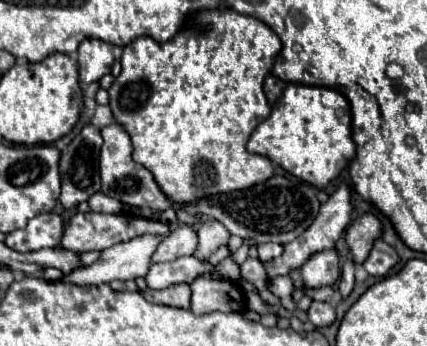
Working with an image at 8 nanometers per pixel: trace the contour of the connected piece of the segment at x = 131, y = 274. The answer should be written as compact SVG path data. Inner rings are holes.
M143 234L137 236L133 240L127 242L119 242L107 250L103 250L101 258L97 262L93 262L91 266L85 266L81 270L71 272L69 276L65 276L65 282L71 284L79 284L79 286L89 286L89 284L103 284L103 282L113 282L113 280L135 280L135 278L145 278L147 270L151 266L151 254L155 254L159 242L165 236L157 236L157 234Z

